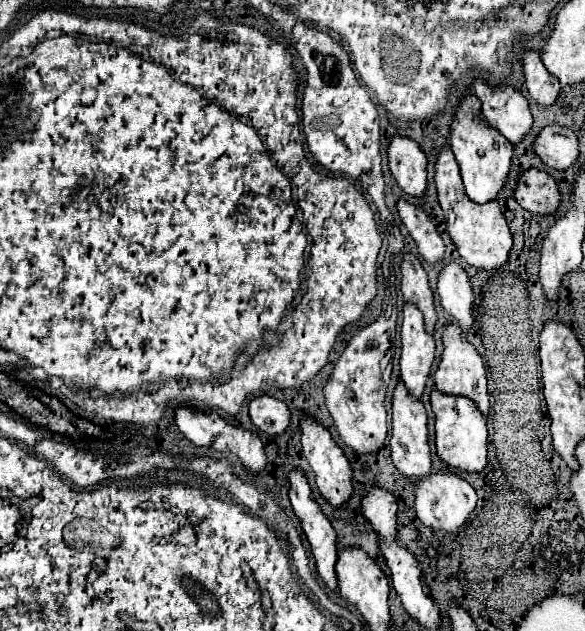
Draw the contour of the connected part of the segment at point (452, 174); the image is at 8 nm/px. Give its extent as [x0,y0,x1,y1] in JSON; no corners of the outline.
[435,147,511,271]

